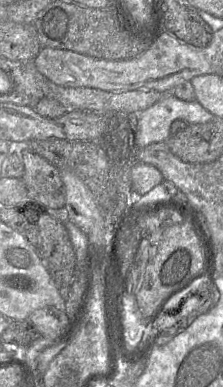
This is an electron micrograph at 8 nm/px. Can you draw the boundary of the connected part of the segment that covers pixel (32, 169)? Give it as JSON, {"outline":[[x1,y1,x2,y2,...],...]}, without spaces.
{"outline":[[16,147,20,147,20,156,24,164,24,174,21,179,30,201,40,204,44,209,65,206,65,188,60,170,29,147]]}

